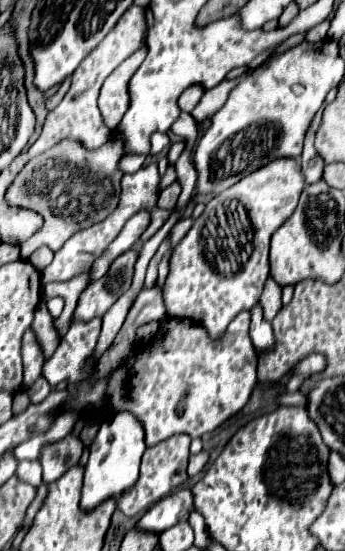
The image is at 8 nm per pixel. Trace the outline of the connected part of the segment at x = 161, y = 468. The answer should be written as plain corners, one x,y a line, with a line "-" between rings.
177,435
177,437
169,437
169,441
161,441
161,445
155,445
153,449
145,451
143,461
141,461
141,473
139,473
137,485
129,493
121,495
121,499
117,501
117,507
127,517
135,517
135,515
147,511
153,503
157,503
159,499
163,499
165,495
169,495
171,491
175,491
177,487
183,485
183,481
187,479
189,443
191,443
191,437

